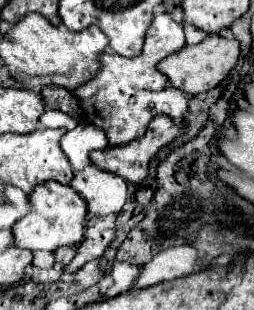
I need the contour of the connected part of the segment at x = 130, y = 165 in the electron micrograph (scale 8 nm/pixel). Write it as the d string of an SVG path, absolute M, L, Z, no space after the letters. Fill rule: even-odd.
M154 115L154 119L150 121L148 125L148 131L144 137L140 139L134 139L126 145L116 145L116 147L108 147L104 151L92 151L92 161L96 163L96 167L104 169L104 171L110 171L110 173L116 173L116 175L122 175L124 181L128 183L140 183L146 179L148 175L148 167L150 167L150 161L156 157L156 153L170 145L172 141L176 141L182 133L186 131L186 125L184 121L174 121L170 119L168 115Z

